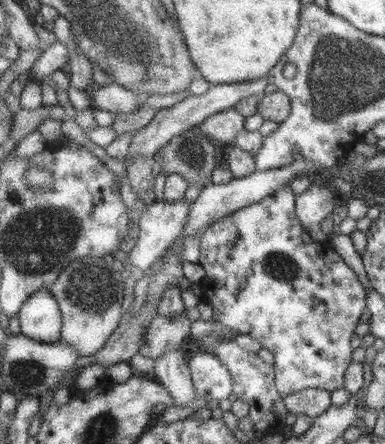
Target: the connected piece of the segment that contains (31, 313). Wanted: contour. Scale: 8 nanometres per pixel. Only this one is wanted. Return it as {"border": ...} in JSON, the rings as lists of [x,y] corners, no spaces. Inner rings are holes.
{"border":[[[44,288],[36,292],[26,302],[19,316],[23,333],[28,337],[46,343],[56,343],[62,339],[62,306],[52,289]]]}

